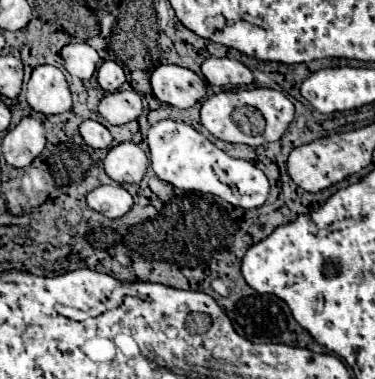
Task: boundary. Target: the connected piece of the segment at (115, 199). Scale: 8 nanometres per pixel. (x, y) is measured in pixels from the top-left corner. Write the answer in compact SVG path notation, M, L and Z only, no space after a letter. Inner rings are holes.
M98 186L88 194L88 206L108 218L122 218L134 206L132 196L120 186Z

